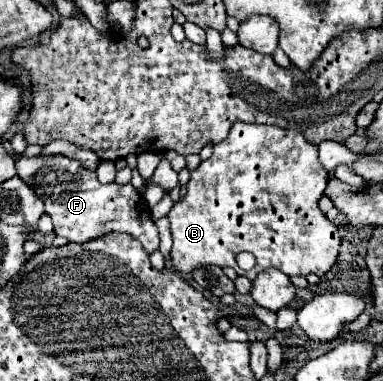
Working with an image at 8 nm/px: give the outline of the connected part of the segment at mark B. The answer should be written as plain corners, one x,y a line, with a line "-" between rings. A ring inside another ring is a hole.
236,121
230,135
214,145
214,155
208,161
202,161
200,167
190,173
186,197
174,203
172,211
168,213
174,237
174,247
170,253
174,269
182,275
192,275
194,267
218,265
232,267
238,275
248,279
256,279
256,275
268,267
276,267
288,277
308,273
316,273
318,277
326,275
336,263
340,249
338,227
328,221
318,207
326,183
328,173
322,169
318,159
318,147
306,141
298,129
-
240,251
248,251
256,257
254,269
242,271
234,263

